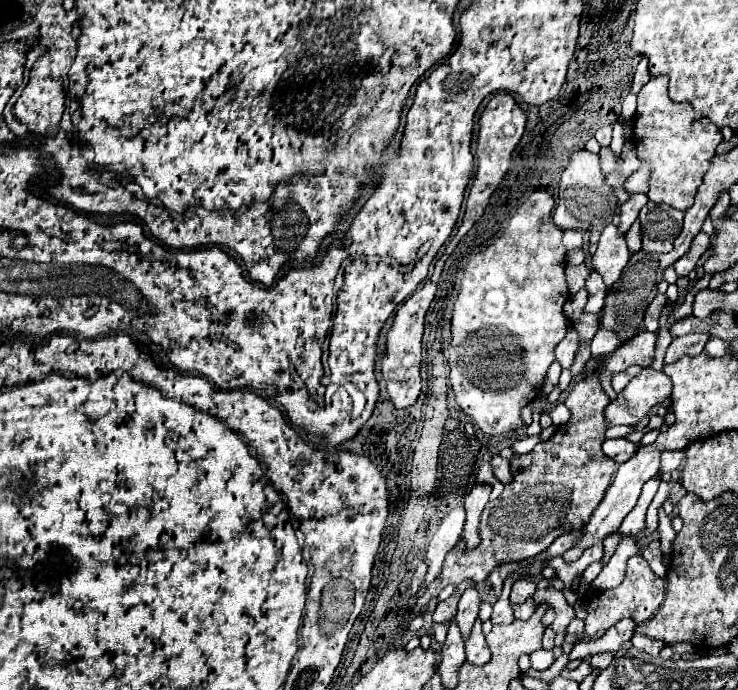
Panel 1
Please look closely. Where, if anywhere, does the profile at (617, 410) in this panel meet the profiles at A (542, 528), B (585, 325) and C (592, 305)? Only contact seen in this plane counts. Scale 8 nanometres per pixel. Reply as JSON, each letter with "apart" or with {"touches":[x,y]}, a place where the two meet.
{"A":{"touches":[605,409]},"B":"apart","C":"apart"}

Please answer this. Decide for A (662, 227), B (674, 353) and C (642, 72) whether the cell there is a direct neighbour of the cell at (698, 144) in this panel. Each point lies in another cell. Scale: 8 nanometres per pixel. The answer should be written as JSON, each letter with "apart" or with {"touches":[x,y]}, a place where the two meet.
{"A":{"touches":[667,205]},"B":"apart","C":{"touches":[644,85]}}

